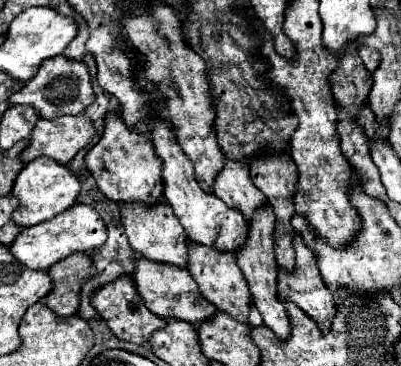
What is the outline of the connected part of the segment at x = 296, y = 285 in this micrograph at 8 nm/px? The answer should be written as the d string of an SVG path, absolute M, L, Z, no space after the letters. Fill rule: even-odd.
M295 235L293 247L295 247L295 253L297 253L297 267L291 273L285 271L285 269L279 269L279 281L277 281L279 283L279 299L281 301L291 301L297 307L301 307L317 323L317 327L321 329L321 333L329 333L331 323L333 323L333 317L337 313L333 293L325 287L323 277L321 277L321 273L317 269L315 255L311 253L311 249L307 249L307 245L303 243L301 235Z

